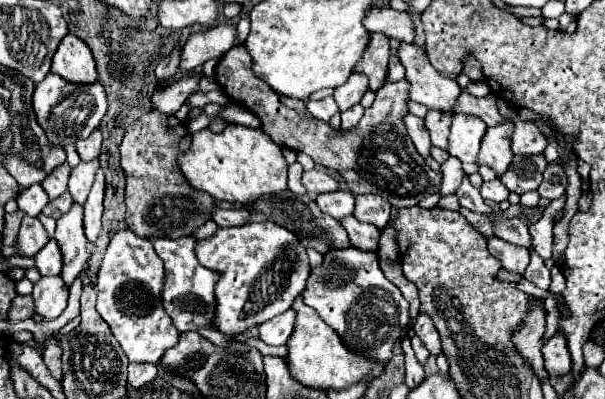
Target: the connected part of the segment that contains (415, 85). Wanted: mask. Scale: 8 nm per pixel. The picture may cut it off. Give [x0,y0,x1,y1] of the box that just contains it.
[398,43,460,113]

